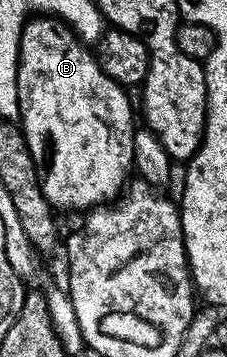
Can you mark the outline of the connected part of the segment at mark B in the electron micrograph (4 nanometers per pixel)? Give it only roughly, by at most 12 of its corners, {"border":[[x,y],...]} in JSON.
{"border":[[60,18],[22,27],[20,125],[51,207],[134,170],[125,89]]}

